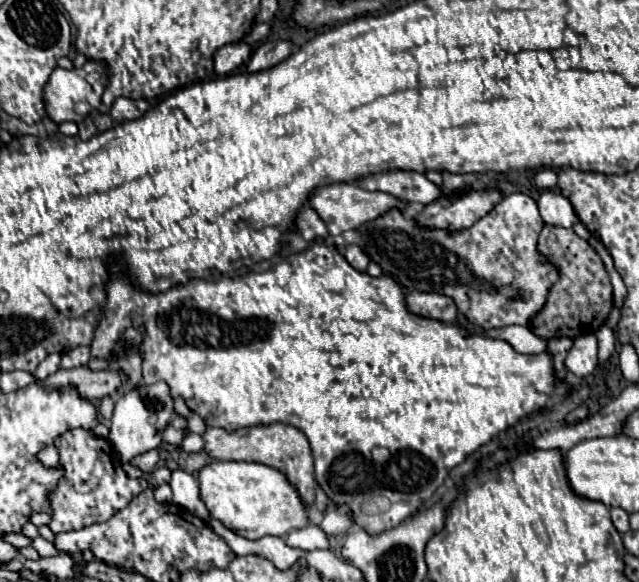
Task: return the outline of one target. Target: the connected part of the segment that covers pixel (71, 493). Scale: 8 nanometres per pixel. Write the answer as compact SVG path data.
M75 428L65 432L55 440L59 448L59 466L65 470L65 476L59 480L55 492L51 492L51 524L49 528L57 532L71 532L91 526L95 522L109 520L117 510L125 508L141 490L147 490L147 480L129 480L121 468L119 456L113 446L93 436L89 430Z

